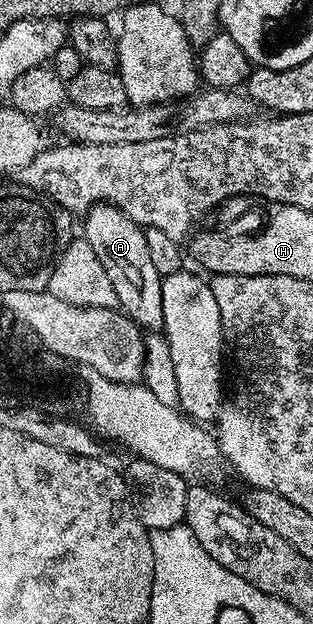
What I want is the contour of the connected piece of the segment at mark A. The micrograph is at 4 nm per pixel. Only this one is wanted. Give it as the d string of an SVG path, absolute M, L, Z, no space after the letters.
M95 204L84 220L87 221L83 224L82 239L93 246L93 254L97 254L101 266L105 266L105 274L109 274L109 282L113 282L113 291L117 293L119 308L144 330L162 329L163 277L157 274L153 262L149 262L146 231L112 204Z

